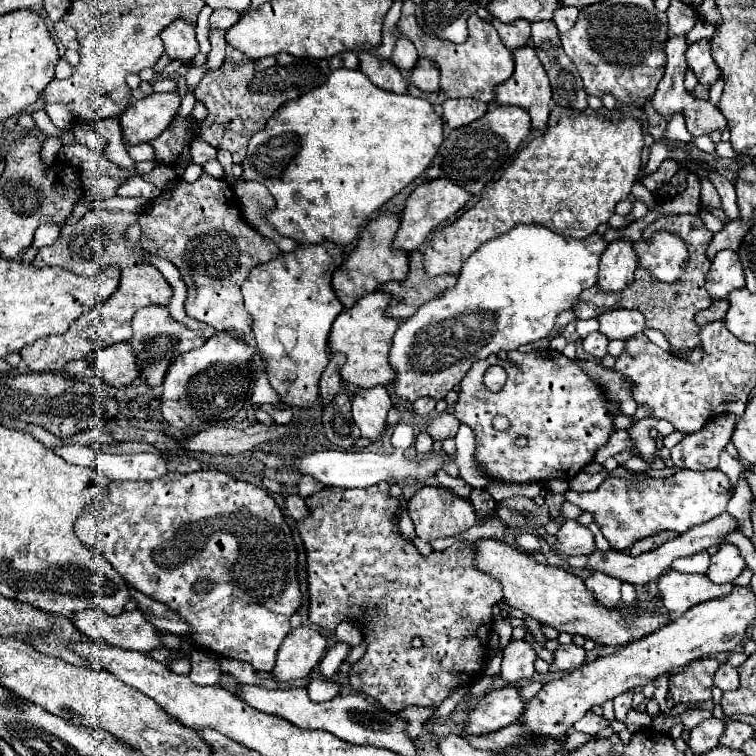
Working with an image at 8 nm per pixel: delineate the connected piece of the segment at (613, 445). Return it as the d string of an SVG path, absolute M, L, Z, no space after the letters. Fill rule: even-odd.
M621 429L621 431L615 431L615 433L609 437L607 445L603 445L603 447L595 453L595 461L597 461L597 463L605 463L607 457L613 457L613 455L617 455L617 453L621 453L621 451L631 451L631 449L635 449L635 441L631 439L631 435L629 435L625 429Z

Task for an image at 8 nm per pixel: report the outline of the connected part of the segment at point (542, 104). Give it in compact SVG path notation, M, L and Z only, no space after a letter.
M527 45L525 49L517 49L517 53L513 53L515 57L515 73L509 81L501 83L495 89L495 103L499 105L515 105L521 107L529 113L531 117L531 129L541 133L547 127L547 119L549 119L549 101L551 101L551 85L549 85L549 77L537 57L537 53L533 51L531 45Z

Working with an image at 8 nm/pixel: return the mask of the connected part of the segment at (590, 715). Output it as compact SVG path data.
M587 711L587 713L585 713L573 727L575 727L575 731L593 735L593 733L599 733L599 731L603 731L605 727L609 727L609 721L607 721L605 717L595 715L593 711Z

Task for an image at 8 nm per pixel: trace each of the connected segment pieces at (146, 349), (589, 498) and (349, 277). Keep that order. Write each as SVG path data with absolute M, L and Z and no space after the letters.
M147 307L147 309L141 309L135 313L133 321L131 321L131 327L133 327L133 337L131 337L131 347L133 347L133 353L135 353L135 359L137 359L137 369L139 369L139 379L143 379L143 383L151 389L163 385L163 379L165 379L165 373L169 369L169 365L173 363L173 359L177 359L181 353L185 351L191 351L195 347L201 347L205 343L205 339L195 333L195 331L189 331L187 327L175 323L169 313L167 313L167 307Z
M677 471L671 479L619 479L607 477L599 489L591 493L577 493L567 491L565 499L595 515L595 523L603 531L605 539L611 543L613 549L625 551L635 541L655 535L659 531L671 529L677 533L687 533L693 525L701 525L711 521L713 517L727 511L727 503L733 497L733 487L729 477L719 471Z
M383 213L375 219L371 219L363 229L363 233L357 241L357 247L351 251L351 255L345 259L345 263L335 269L331 283L333 283L335 295L339 297L339 301L343 303L345 309L353 307L357 303L357 299L377 291L387 281L405 281L407 271L409 271L407 255L405 255L405 251L393 251L393 247L391 247L397 227L399 227L399 217L391 215L391 213Z

